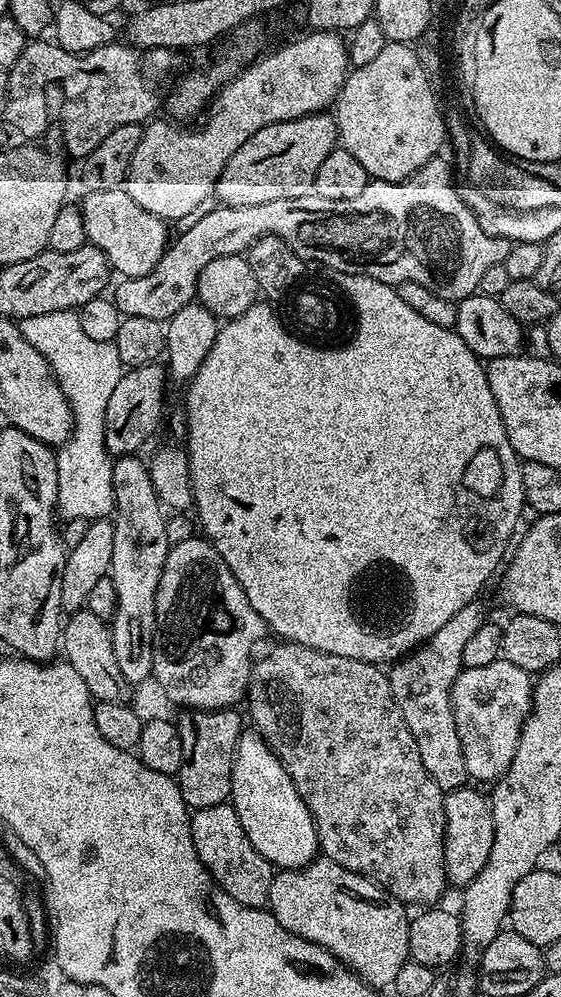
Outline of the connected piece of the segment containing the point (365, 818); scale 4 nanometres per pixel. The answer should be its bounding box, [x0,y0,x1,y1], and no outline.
[248,642,448,906]

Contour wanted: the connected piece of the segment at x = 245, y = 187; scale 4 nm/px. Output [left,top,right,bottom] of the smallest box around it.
[215,112,337,206]

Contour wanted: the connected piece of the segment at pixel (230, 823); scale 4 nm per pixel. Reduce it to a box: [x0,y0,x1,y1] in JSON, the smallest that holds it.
[191,803,274,908]

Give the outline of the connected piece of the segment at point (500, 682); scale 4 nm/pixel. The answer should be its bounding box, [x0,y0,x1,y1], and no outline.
[452,658,534,782]

